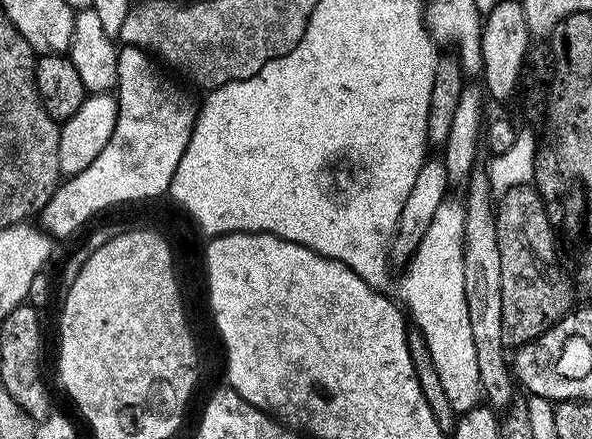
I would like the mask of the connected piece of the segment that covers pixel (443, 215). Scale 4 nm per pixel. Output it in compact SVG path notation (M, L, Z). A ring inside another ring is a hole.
M446 199L439 211L435 211L435 219L431 227L427 227L427 235L423 235L423 243L419 243L417 253L410 260L405 272L409 273L401 277L400 300L408 316L417 320L416 328L425 337L431 359L438 369L439 380L451 401L451 407L458 415L466 413L468 409L478 408L482 404L483 394L479 379L479 359L475 353L475 339L471 337L471 319L465 294L465 206L461 201Z

